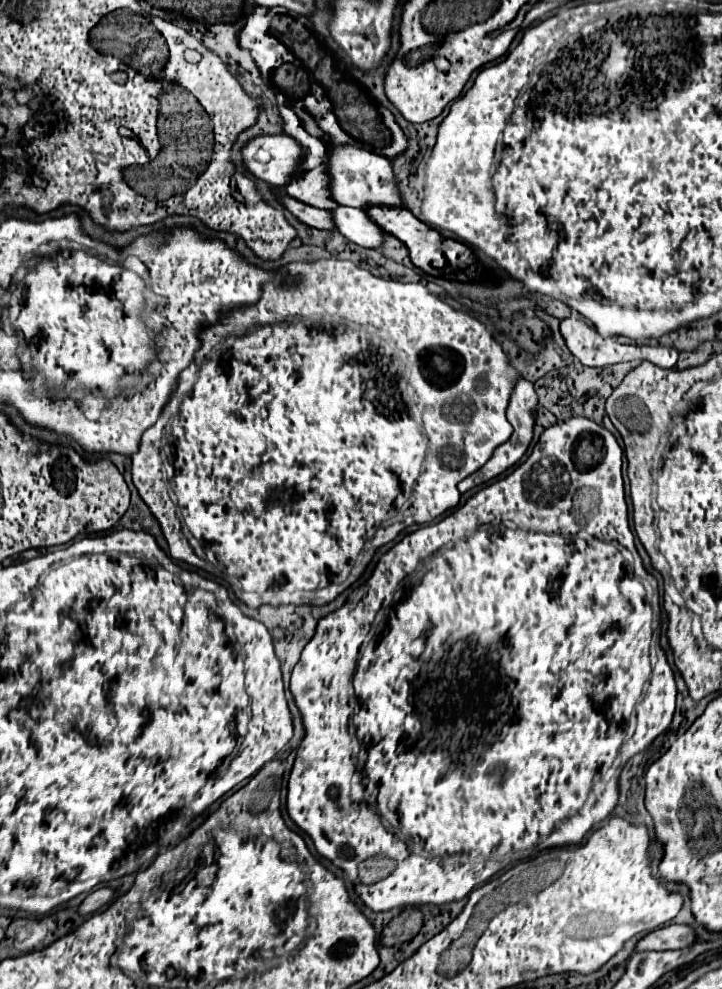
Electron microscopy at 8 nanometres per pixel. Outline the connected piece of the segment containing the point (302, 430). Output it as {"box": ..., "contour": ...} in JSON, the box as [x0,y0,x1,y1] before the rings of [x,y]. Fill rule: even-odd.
{"box":[131,257,523,609],"contour":[[[331,257],[311,263],[309,261],[289,263],[287,267],[279,269],[275,279],[265,283],[263,287],[265,289],[257,303],[243,309],[233,309],[231,313],[227,313],[227,317],[223,315],[215,325],[203,325],[199,333],[201,341],[199,355],[187,369],[181,371],[177,389],[169,397],[161,413],[161,419],[157,419],[157,423],[141,435],[139,451],[131,457],[133,461],[131,475],[135,489],[139,491],[141,499],[147,503],[147,507],[161,525],[171,557],[175,557],[177,561],[185,561],[197,569],[207,569],[207,561],[199,559],[191,549],[193,545],[187,543],[187,540],[197,539],[203,545],[205,555],[215,557],[215,567],[221,569],[223,575],[237,579],[239,591],[247,595],[243,597],[243,603],[249,605],[251,609],[257,609],[261,605],[279,607],[295,603],[325,605],[341,593],[335,591],[337,585],[344,583],[345,587],[349,587],[358,580],[376,550],[393,541],[405,527],[413,523],[417,525],[431,523],[433,519],[441,517],[443,513],[459,505],[461,493],[457,489],[457,483],[475,473],[477,469],[481,469],[491,459],[497,445],[505,443],[513,433],[511,423],[505,417],[505,411],[511,393],[523,375],[509,363],[509,357],[505,355],[503,347],[493,339],[493,335],[479,319],[475,319],[469,313],[455,311],[439,297],[429,293],[421,283],[399,283],[399,281],[379,279],[369,271],[353,265],[351,261],[341,261]],[[287,275],[293,279],[297,277],[297,283],[293,287],[283,285]]]}

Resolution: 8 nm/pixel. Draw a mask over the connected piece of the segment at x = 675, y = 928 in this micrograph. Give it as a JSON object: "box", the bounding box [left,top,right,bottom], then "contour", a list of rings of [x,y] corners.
{"box":[635,925,697,951],"contour":[[[665,925],[657,931],[645,935],[635,951],[665,951],[665,949],[683,949],[697,941],[697,933],[691,925]]]}

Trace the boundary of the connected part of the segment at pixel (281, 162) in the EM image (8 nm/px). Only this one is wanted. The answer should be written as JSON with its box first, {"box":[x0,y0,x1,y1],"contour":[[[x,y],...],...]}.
{"box":[243,135,303,187],"contour":[[[265,135],[245,145],[243,159],[247,169],[255,177],[275,187],[287,187],[291,179],[299,173],[303,149],[289,135],[281,135],[281,137]]]}

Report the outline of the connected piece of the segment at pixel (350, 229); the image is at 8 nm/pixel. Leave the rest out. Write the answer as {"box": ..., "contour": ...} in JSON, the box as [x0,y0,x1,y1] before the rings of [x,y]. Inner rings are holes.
{"box":[333,205,385,249],"contour":[[[339,205],[333,213],[337,231],[343,233],[349,241],[365,249],[381,249],[385,243],[385,231],[371,221],[363,209],[349,209]]]}

